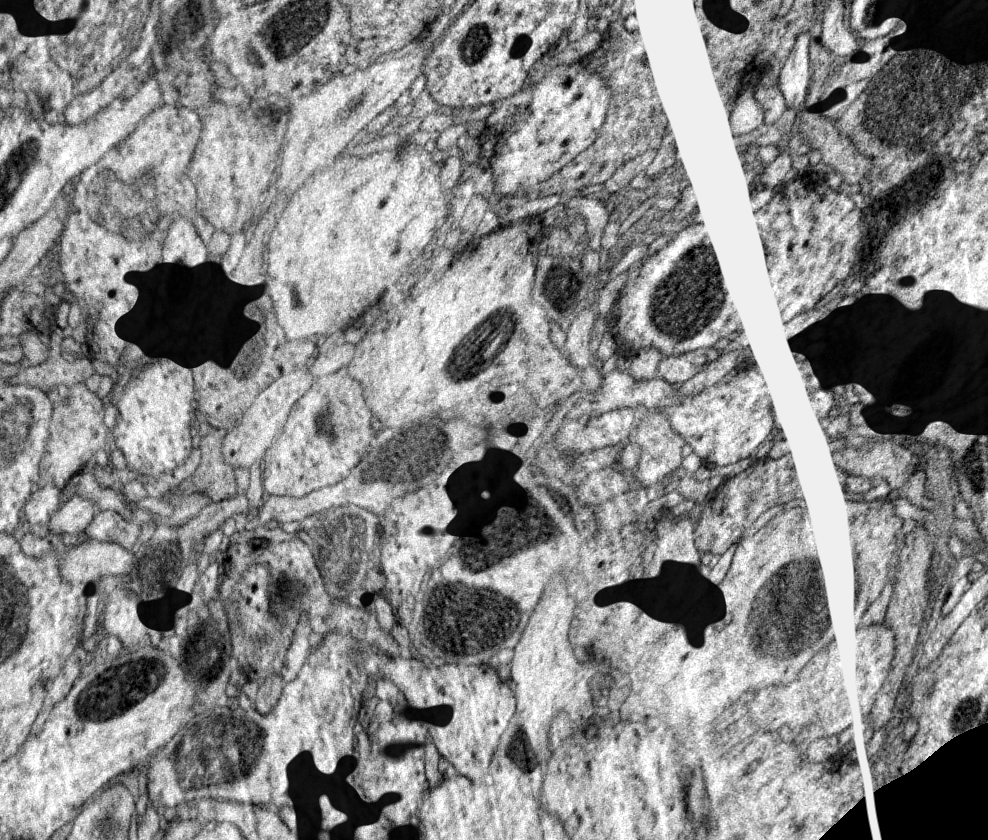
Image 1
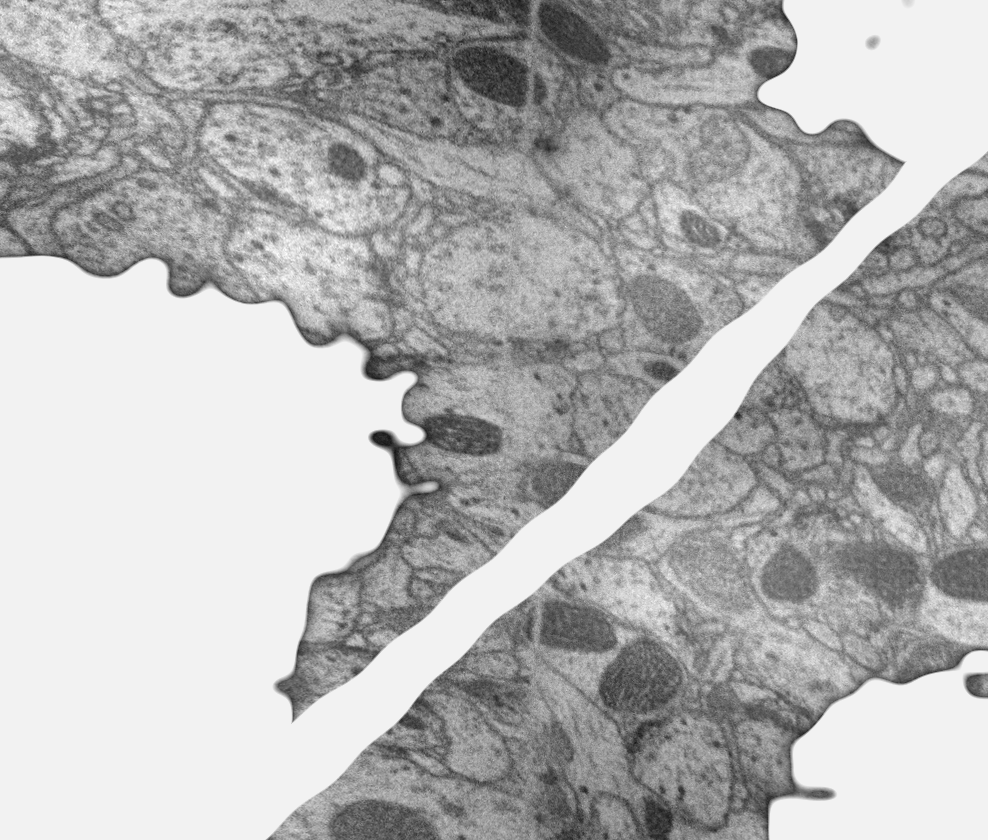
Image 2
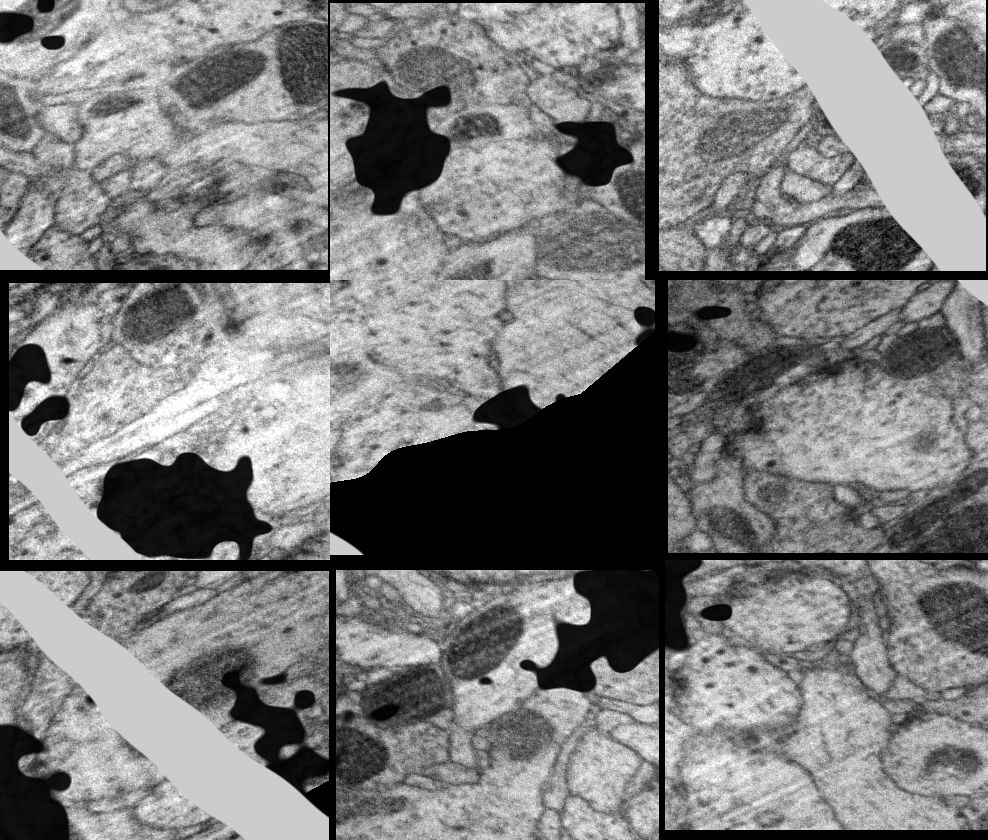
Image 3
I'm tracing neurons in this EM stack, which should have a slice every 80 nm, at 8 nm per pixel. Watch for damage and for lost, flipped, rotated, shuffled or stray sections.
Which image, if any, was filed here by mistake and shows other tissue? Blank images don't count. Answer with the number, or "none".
none

